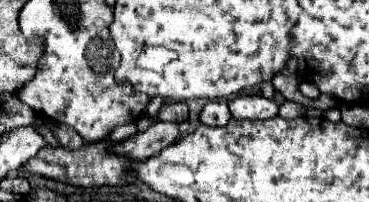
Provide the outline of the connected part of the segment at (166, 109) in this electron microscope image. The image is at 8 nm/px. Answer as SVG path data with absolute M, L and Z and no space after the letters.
M164 102L164 106L158 112L160 122L184 122L188 118L188 106L186 102Z

